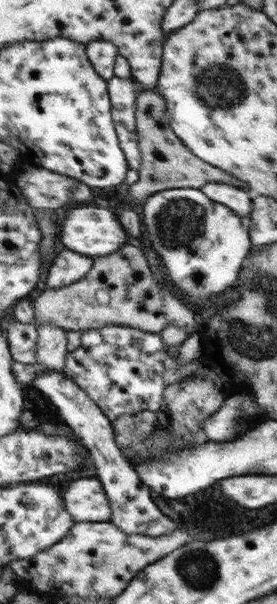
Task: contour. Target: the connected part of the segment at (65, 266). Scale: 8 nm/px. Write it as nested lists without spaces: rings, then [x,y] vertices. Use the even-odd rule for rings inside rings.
[[[60,248],[49,270],[47,287],[63,288],[86,277],[94,269],[94,258]]]

